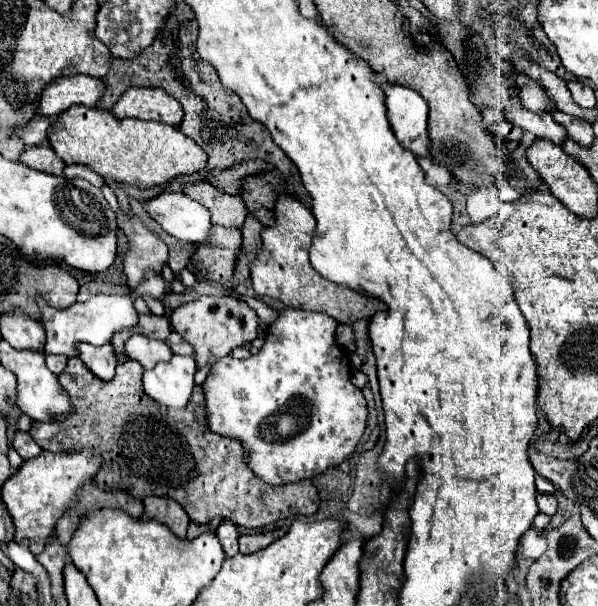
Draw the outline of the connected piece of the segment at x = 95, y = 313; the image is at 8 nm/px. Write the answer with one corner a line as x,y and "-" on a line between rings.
95,294
87,302
77,302
65,310
51,308
43,298
37,298
37,304
41,308
41,322
47,332
45,342
45,354
65,354
75,356
75,344
77,342
89,342
93,346
103,346
111,342
113,334
127,326
139,324
139,314
133,306
131,296
113,296
113,294

